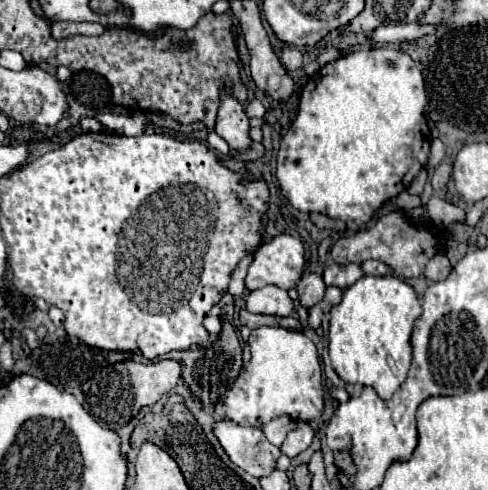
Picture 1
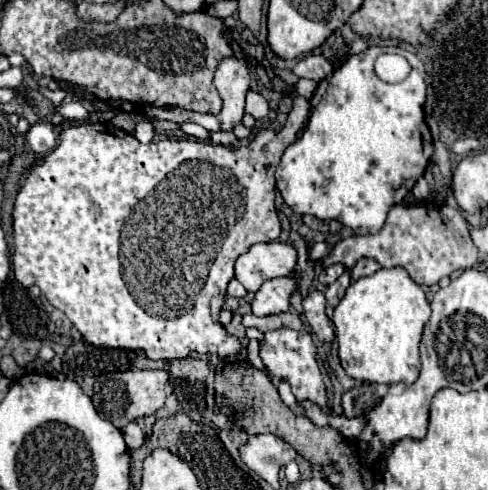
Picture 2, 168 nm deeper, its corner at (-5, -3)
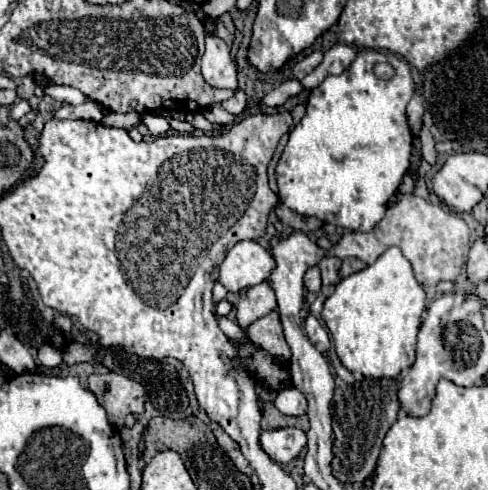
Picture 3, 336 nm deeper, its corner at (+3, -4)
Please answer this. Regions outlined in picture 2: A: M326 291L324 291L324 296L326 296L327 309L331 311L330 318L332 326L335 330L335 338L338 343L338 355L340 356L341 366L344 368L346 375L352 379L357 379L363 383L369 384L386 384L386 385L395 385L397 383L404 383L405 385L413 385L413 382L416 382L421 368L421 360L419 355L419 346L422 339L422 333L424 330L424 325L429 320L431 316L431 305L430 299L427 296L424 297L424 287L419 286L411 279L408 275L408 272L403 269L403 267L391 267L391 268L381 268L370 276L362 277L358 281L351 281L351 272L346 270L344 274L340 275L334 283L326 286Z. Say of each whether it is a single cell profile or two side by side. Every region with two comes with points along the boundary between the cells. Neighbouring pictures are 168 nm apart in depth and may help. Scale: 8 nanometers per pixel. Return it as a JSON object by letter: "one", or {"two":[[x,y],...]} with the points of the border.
{"A":{"two":[[351,281],[345,289],[345,293],[331,311]]}}

